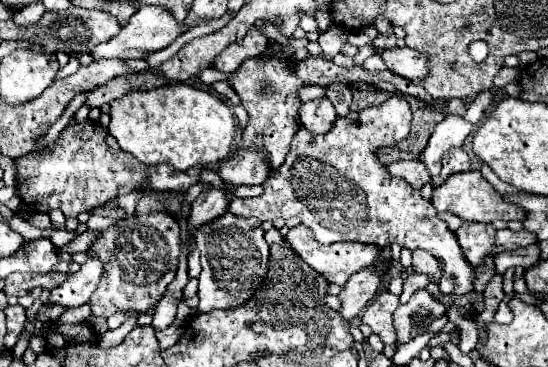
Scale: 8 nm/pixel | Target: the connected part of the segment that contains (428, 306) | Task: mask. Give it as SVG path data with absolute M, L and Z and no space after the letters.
M416 291L406 305L400 305L394 313L394 327L398 333L398 341L406 343L416 335L424 333L428 323L440 315L444 315L446 307L426 291Z

